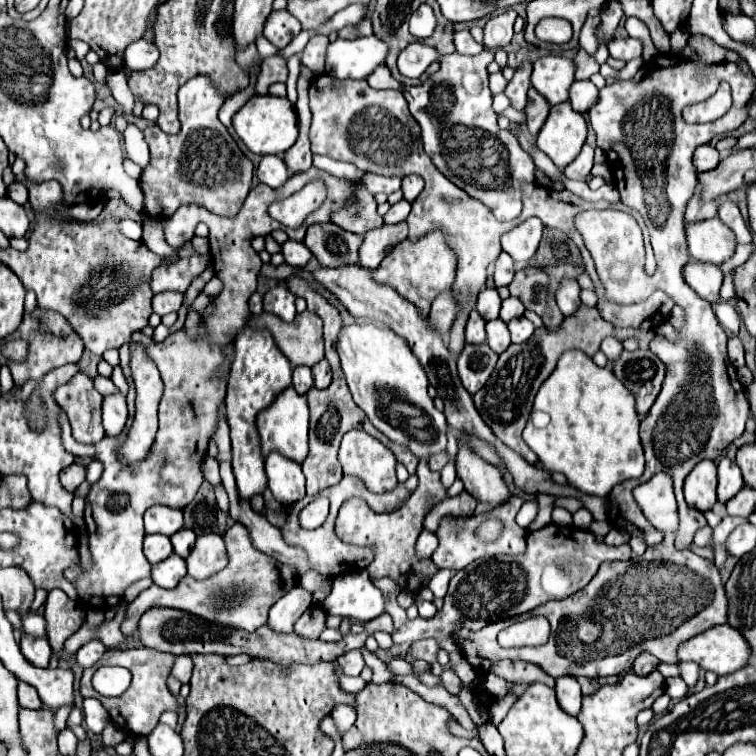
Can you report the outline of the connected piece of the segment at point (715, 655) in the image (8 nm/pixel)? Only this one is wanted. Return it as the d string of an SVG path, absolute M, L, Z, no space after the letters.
M725 623L681 643L677 657L679 661L695 661L717 675L729 675L749 665L751 645L743 639L741 631L735 631L735 627Z

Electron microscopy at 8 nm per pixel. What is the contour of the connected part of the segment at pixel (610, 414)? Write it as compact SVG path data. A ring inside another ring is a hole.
M575 349L561 355L555 371L541 385L523 439L547 471L563 473L571 487L587 495L607 497L621 481L641 477L645 465L635 397L609 367L597 367ZM541 415L547 417L543 423L537 421Z

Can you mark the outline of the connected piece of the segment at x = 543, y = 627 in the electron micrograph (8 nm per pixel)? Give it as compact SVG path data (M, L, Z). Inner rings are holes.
M531 616L503 629L499 633L499 645L507 647L507 649L545 645L549 639L549 633L551 633L551 629L544 616Z

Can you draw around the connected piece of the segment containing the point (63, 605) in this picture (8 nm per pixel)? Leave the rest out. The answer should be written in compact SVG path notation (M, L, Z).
M53 589L47 595L43 617L47 621L49 643L53 651L59 651L63 647L63 641L81 627L85 609L79 601L69 599L61 589Z

